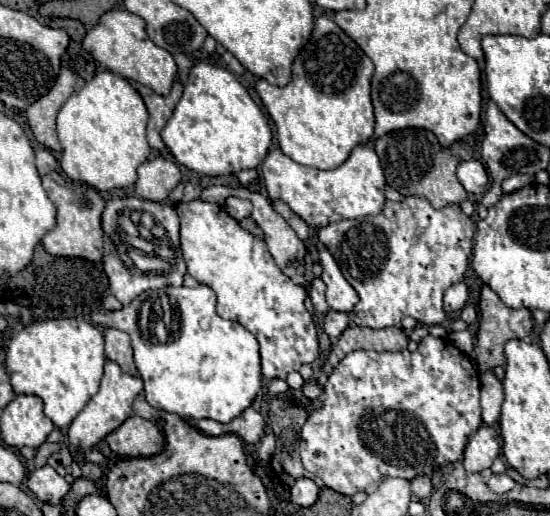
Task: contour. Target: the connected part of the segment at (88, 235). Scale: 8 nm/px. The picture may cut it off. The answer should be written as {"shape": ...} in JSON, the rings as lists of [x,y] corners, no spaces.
{"shape":[[[44,177],[42,185],[50,197],[50,201],[58,209],[58,223],[56,227],[44,235],[42,245],[50,255],[56,257],[78,257],[78,259],[88,259],[88,261],[102,261],[102,211],[104,211],[104,197],[90,185],[82,187],[82,195],[70,187],[70,185],[60,185],[52,177]]]}

